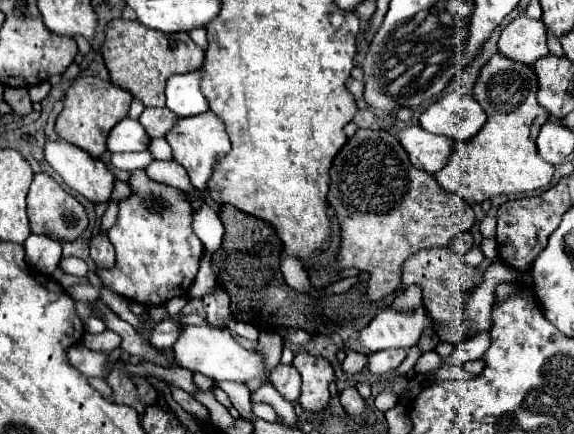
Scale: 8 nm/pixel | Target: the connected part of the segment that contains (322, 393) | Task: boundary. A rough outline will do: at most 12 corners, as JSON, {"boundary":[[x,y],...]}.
{"boundary":[[308,352],[294,356],[302,376],[298,404],[322,412],[330,404],[334,370],[326,358]]}

